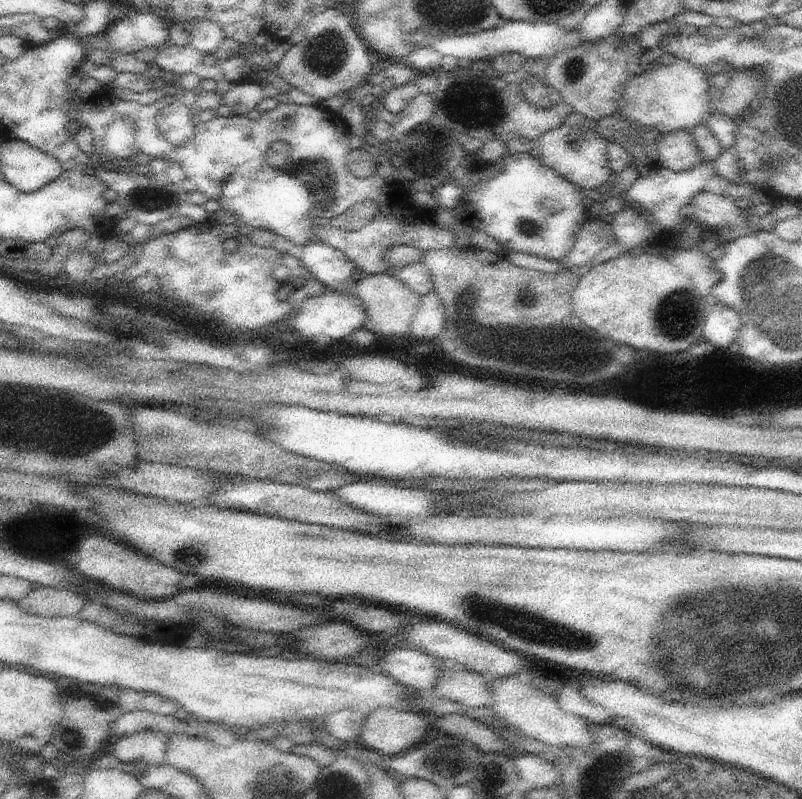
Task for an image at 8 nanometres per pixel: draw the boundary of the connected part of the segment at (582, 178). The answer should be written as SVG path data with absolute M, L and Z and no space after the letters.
M559 126L545 132L537 140L537 146L541 148L539 160L569 182L573 182L577 188L599 188L607 184L611 176L611 168L607 162L607 144L609 142L605 142L599 134L581 126Z

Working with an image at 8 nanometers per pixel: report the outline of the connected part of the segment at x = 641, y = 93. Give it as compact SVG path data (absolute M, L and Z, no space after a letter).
M675 60L671 66L653 64L647 66L625 90L619 100L619 114L629 118L633 124L657 130L659 134L669 134L677 130L693 130L703 122L703 116L713 108L709 98L711 82L705 70L685 62Z

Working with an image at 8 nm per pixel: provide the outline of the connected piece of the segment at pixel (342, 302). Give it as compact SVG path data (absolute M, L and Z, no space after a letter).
M323 290L319 296L307 298L301 306L301 310L295 316L295 328L305 336L305 338L313 338L313 336L327 336L331 340L343 340L349 334L355 334L359 330L367 328L367 314L365 308L361 304L361 300L353 294L339 294L333 290Z

